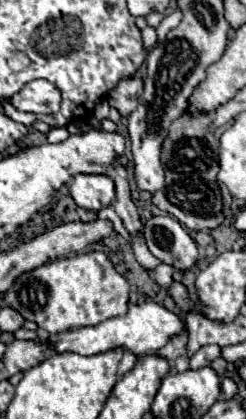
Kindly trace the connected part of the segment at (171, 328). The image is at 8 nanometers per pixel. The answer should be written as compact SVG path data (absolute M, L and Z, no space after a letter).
M146 300L144 304L132 304L124 316L108 318L108 322L100 322L96 326L86 326L86 328L76 328L76 330L60 332L60 334L52 336L50 342L52 342L52 346L58 352L70 350L70 352L76 352L76 354L82 354L82 356L100 354L100 352L106 352L106 350L114 350L118 346L132 350L136 356L144 356L144 354L152 354L152 352L160 350L162 346L166 346L166 342L172 336L182 334L184 328L186 326L184 326L180 316L170 312L160 302Z

